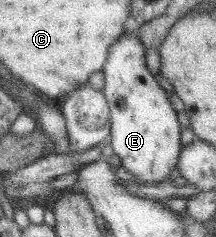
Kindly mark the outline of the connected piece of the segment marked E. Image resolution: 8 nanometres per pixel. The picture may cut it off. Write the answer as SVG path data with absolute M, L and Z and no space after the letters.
M126 30L108 49L106 62L102 67L102 93L108 105L110 117L109 139L114 156L120 160L120 166L132 175L134 182L144 184L163 184L166 176L177 165L178 154L181 153L180 124L176 119L176 111L168 101L168 94L158 85L155 74L146 69L144 47L138 39L138 31Z

